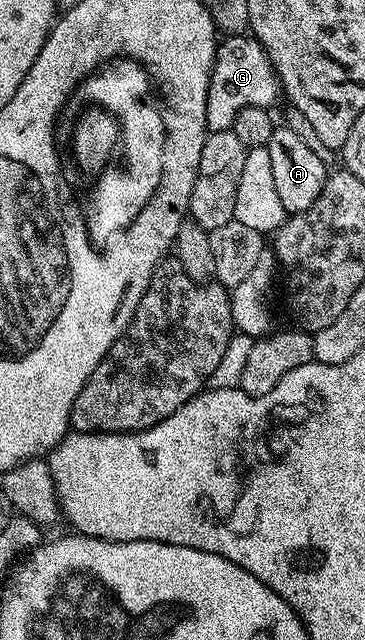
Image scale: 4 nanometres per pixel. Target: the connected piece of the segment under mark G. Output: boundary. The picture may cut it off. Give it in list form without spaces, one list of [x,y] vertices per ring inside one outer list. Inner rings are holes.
[[[237,32],[220,43],[217,47],[213,75],[207,96],[208,129],[232,130],[235,116],[244,106],[272,107],[277,94],[282,93],[281,83],[273,71],[271,60],[257,39],[245,32]]]

